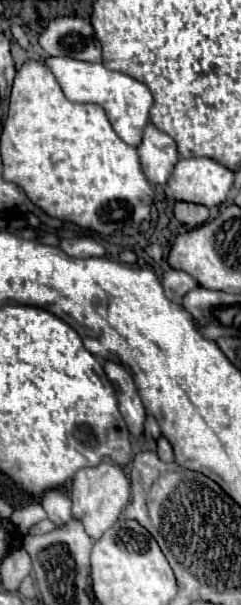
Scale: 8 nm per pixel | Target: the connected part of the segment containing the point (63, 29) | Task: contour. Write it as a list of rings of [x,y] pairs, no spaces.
[[[54,18],[42,32],[40,46],[48,56],[68,56],[84,62],[102,62],[100,42],[94,38],[94,28],[86,18]]]

